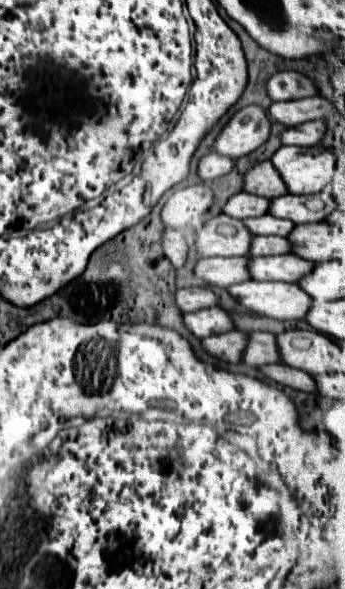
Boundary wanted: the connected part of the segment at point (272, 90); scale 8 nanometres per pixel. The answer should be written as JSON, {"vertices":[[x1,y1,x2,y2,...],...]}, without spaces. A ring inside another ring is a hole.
{"vertices":[[278,72,268,80,268,94,274,102,288,102,318,96,318,88,300,72]]}

